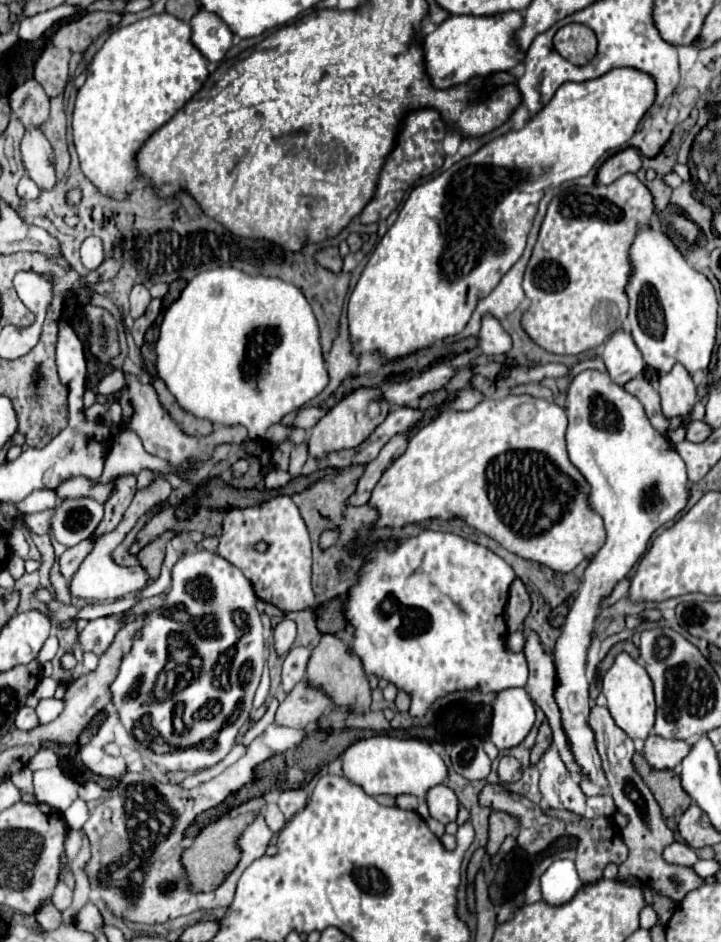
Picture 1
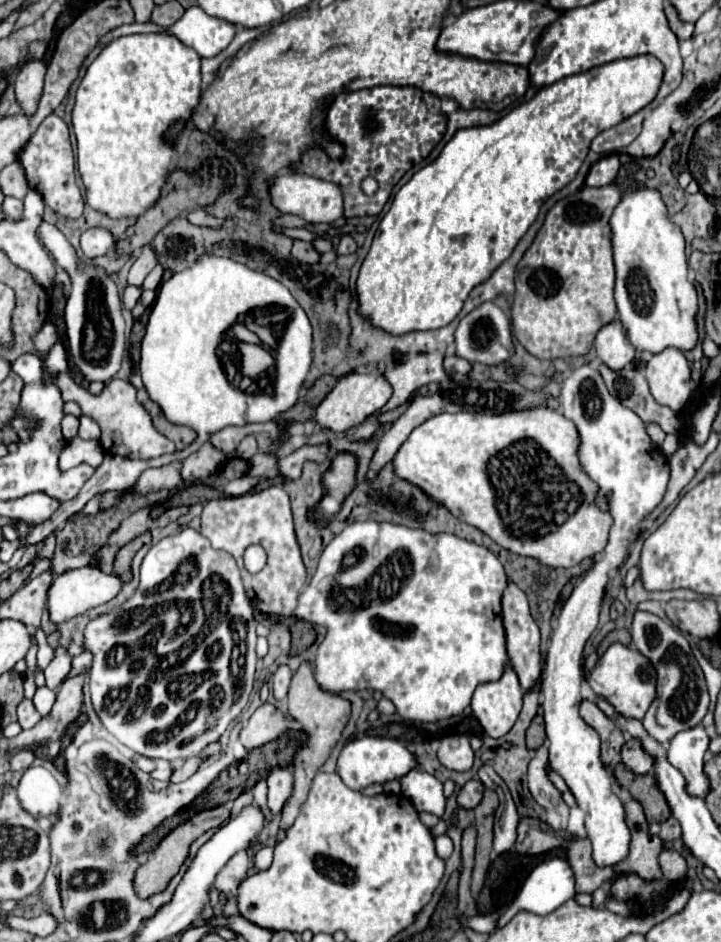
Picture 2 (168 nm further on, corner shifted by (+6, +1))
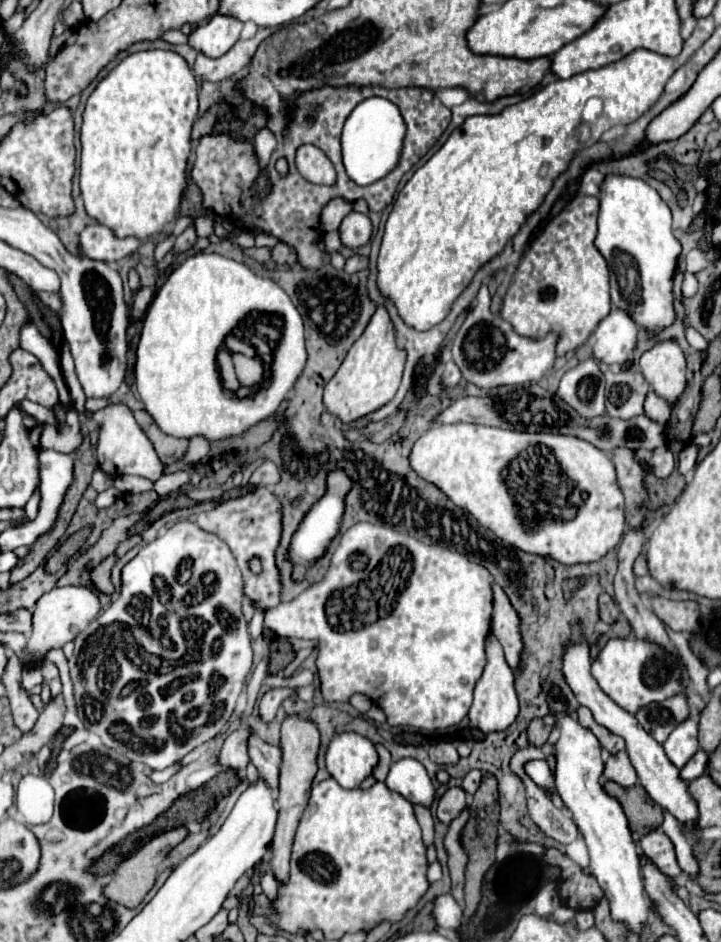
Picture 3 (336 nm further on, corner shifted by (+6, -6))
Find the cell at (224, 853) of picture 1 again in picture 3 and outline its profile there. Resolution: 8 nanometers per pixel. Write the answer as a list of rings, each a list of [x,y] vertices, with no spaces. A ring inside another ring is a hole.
[[[174,828],[174,830],[168,830],[168,832],[164,832],[164,834],[156,836],[156,838],[152,838],[150,842],[146,842],[138,852],[134,852],[130,858],[122,860],[122,862],[116,866],[114,876],[112,876],[112,880],[104,886],[104,892],[102,892],[102,894],[104,894],[108,900],[118,902],[118,904],[122,904],[122,906],[126,906],[126,908],[136,908],[136,906],[142,902],[142,898],[146,896],[146,892],[152,888],[154,878],[156,878],[156,868],[158,868],[158,864],[164,862],[164,858],[166,858],[166,854],[170,852],[170,848],[174,848],[178,842],[182,842],[184,836],[186,836],[186,830],[184,830],[184,828]]]

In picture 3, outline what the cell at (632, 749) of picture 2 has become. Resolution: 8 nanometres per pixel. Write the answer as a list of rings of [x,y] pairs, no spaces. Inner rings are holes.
[[[622,750],[618,752],[616,756],[612,754],[604,766],[604,774],[602,774],[606,780],[612,780],[624,788],[632,786],[636,782],[636,774],[634,774],[634,768],[630,764],[630,758],[628,754]]]

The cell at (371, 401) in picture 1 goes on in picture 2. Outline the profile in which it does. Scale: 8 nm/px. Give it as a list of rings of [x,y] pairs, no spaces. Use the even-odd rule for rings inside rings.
[[[352,371],[348,375],[342,375],[336,383],[336,387],[326,395],[326,399],[318,405],[314,421],[320,425],[320,429],[330,429],[334,433],[344,433],[360,423],[364,423],[370,415],[380,411],[386,401],[390,399],[392,391],[386,379],[380,373],[358,373]]]

